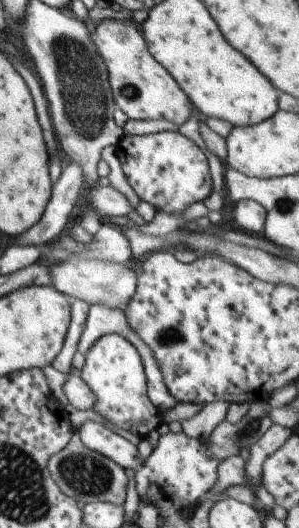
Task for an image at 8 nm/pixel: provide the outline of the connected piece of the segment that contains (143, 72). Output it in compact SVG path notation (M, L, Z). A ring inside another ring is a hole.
M105 18L96 26L91 39L101 57L105 59L109 71L109 85L117 109L121 109L128 119L166 119L178 126L193 117L195 105L165 67L153 59L136 23Z

